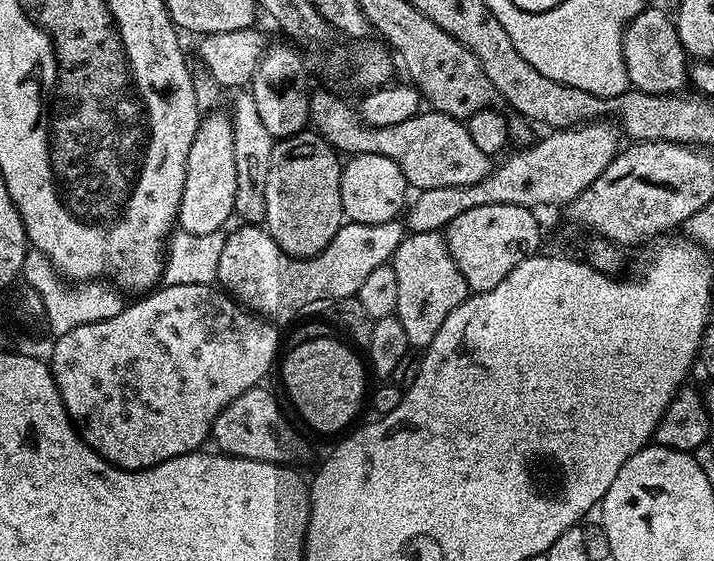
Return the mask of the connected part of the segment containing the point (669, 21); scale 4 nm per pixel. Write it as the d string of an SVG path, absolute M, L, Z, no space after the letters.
M648 6L626 25L623 34L623 54L629 85L653 95L683 91L689 83L688 55L678 38L673 17Z

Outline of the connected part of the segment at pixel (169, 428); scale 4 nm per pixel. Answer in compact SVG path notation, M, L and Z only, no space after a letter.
M164 284L157 287L155 290L149 291L147 294L141 295L139 298L129 303L121 312L114 314L114 318L106 318L102 322L90 322L86 326L74 326L74 330L70 330L66 334L55 337L54 343L56 345L52 348L52 360L50 359L50 367L52 369L52 377L58 386L58 390L62 394L62 402L68 411L68 417L72 419L72 424L75 426L80 437L96 451L103 460L109 460L113 466L117 468L125 468L128 472L137 472L143 468L153 468L162 462L166 462L170 458L178 458L187 452L195 452L205 447L204 439L207 441L212 435L212 427L218 418L218 414L222 414L222 410L226 410L226 406L230 406L230 402L234 402L234 398L238 398L238 394L246 394L246 390L257 387L261 383L260 380L272 368L272 363L276 360L276 351L280 348L280 332L281 329L277 325L259 317L255 312L241 306L233 297L229 296L227 292L221 290L219 287L210 284L199 284L198 286L174 286L173 284Z

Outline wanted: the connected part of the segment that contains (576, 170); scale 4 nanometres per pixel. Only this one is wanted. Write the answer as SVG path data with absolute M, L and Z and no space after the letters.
M589 121L577 128L555 129L547 133L540 142L535 141L527 148L519 149L514 152L506 162L500 163L480 182L472 186L450 186L432 187L421 189L417 196L409 203L404 214L405 227L414 233L437 232L446 228L450 221L462 214L465 210L474 209L475 206L506 204L522 205L524 207L539 208L544 204L567 205L572 202L574 197L582 192L586 186L593 184L594 180L602 174L619 151L619 133L608 124L607 121Z

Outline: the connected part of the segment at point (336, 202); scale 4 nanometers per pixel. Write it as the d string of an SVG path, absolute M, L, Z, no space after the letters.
M305 130L297 136L287 136L284 140L275 141L270 172L267 175L263 223L266 225L266 231L278 242L283 252L301 258L317 256L334 238L334 234L338 234L340 225L346 220L340 197L341 167L342 160L336 149L315 131Z

